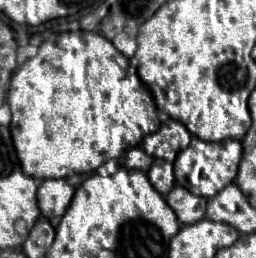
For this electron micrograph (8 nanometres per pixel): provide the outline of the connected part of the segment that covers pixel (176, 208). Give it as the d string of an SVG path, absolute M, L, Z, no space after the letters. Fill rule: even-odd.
M175 186L167 194L167 204L173 208L173 212L177 214L181 224L193 224L193 222L205 218L207 198L199 198L183 186Z

